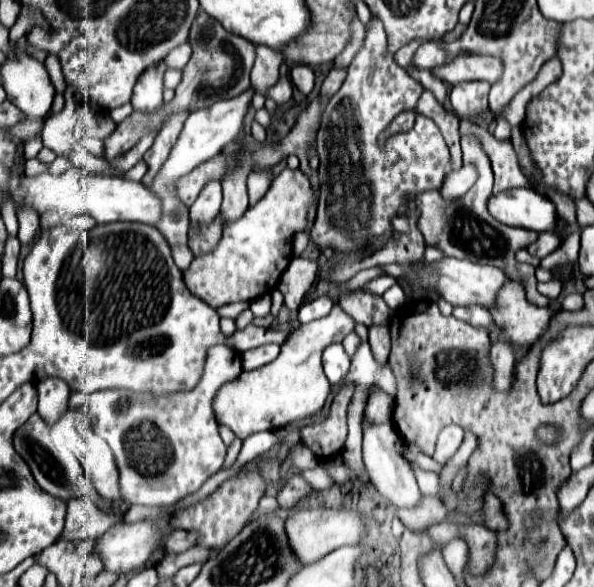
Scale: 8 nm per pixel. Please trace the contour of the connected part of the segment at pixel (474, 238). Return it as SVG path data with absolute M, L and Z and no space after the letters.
M465 135L461 137L461 147L463 147L463 163L473 163L477 167L477 181L475 185L455 201L451 201L445 211L443 211L443 229L439 233L437 249L443 251L445 255L457 257L457 259L467 259L479 265L493 265L503 269L507 276L523 283L527 295L527 300L535 305L549 305L551 299L537 291L537 280L535 277L536 268L530 264L517 263L515 251L529 247L535 239L537 233L521 227L509 227L491 217L487 203L491 199L491 189L493 189L493 171L487 153L483 151L479 139L475 135Z

